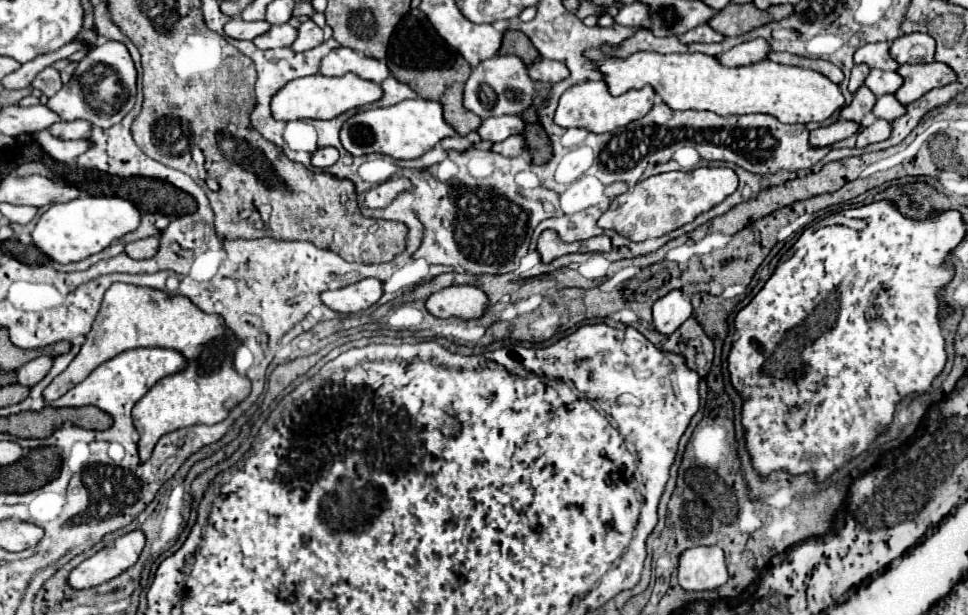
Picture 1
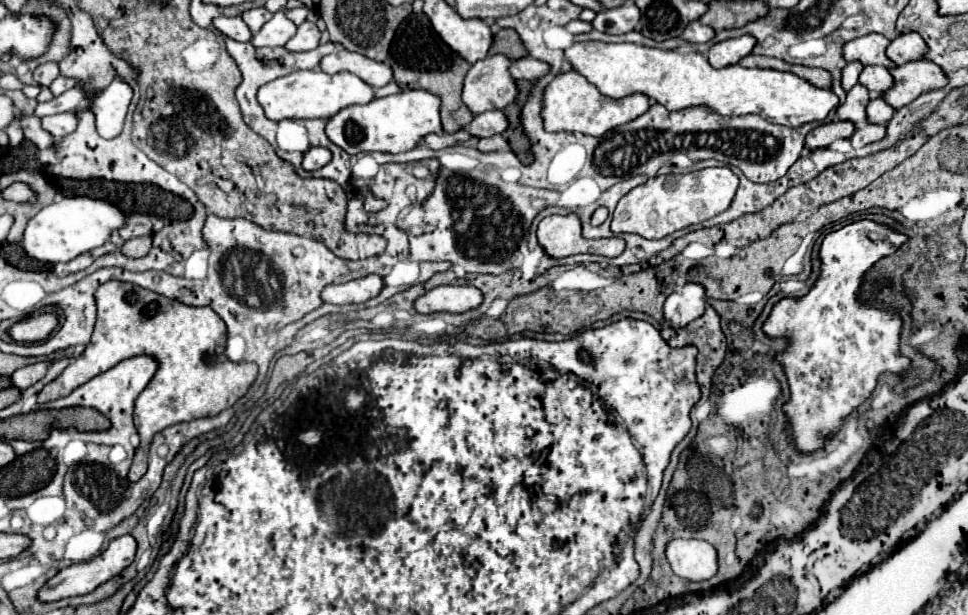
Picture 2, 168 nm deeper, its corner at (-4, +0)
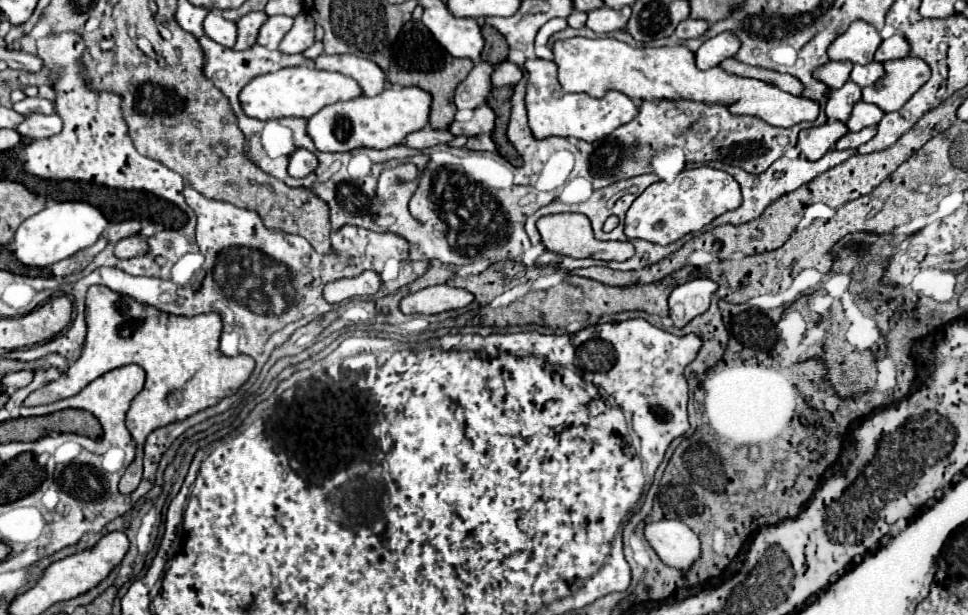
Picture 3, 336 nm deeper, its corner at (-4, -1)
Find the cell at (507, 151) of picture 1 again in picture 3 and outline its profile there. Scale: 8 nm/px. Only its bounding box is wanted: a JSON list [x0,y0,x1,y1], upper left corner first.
[465,134,497,152]

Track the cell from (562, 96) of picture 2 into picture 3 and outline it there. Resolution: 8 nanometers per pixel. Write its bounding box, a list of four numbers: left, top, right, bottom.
[525,60,639,142]

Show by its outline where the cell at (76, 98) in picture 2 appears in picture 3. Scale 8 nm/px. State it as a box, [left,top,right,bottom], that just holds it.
[13,98,55,116]

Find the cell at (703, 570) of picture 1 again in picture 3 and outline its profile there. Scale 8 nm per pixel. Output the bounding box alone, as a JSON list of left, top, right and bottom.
[645,520,701,572]

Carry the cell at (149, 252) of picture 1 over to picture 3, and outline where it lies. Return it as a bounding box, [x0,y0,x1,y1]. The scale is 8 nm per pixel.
[115,234,147,258]

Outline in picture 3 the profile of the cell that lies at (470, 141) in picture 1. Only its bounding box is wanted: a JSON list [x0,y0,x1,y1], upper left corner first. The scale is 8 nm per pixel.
[405,126,455,150]

